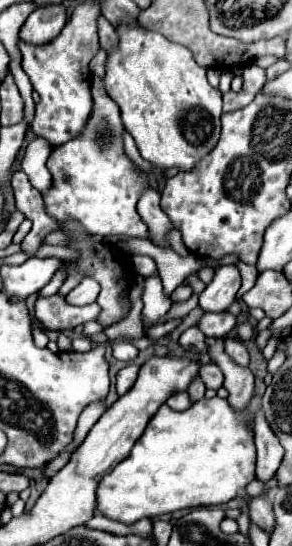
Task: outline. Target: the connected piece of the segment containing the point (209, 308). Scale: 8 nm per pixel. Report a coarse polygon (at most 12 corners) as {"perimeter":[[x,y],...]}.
{"perimeter":[[219,266],[199,296],[205,312],[223,312],[241,286],[237,266]]}

